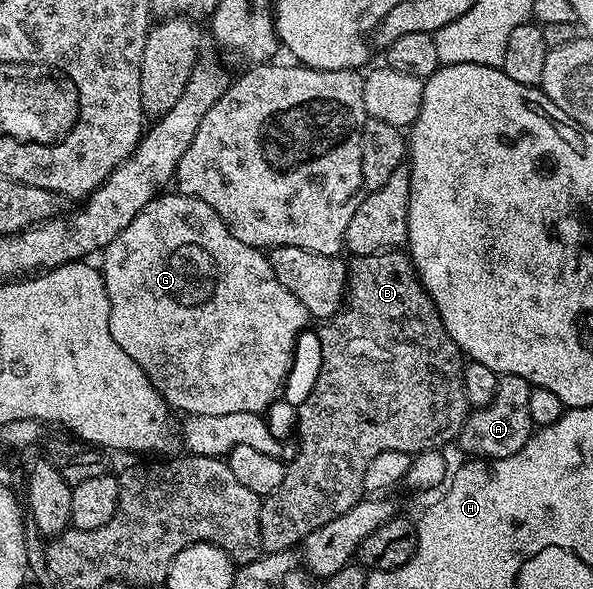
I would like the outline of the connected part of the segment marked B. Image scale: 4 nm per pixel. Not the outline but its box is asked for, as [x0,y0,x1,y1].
[259,251,470,552]

